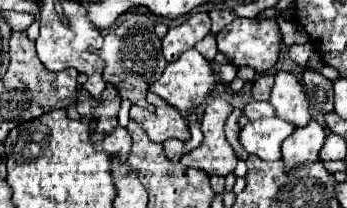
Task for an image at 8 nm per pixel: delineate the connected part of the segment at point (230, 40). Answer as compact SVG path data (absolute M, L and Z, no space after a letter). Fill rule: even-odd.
M235 18L229 26L225 26L217 34L217 46L219 52L229 56L233 60L233 66L253 66L259 74L269 72L281 52L281 30L275 18Z

